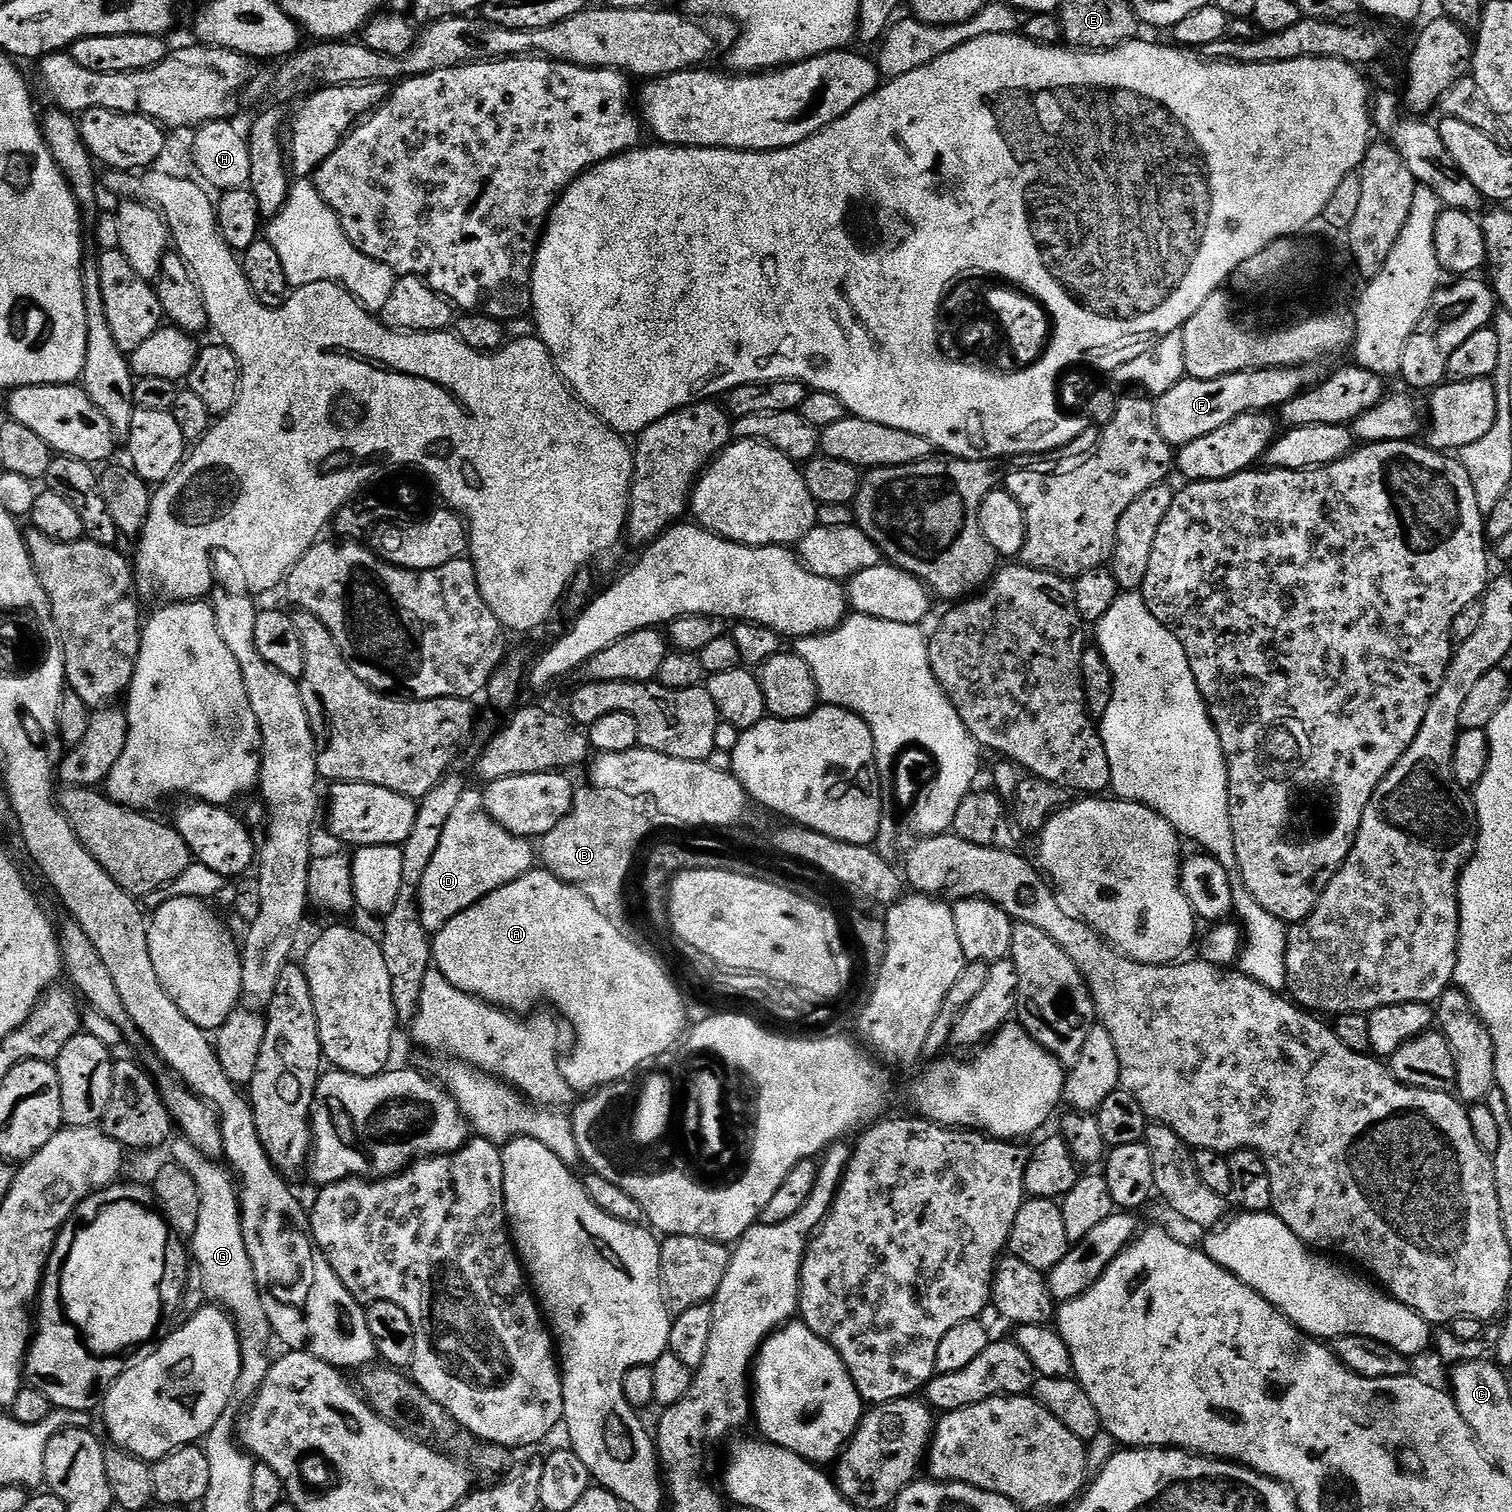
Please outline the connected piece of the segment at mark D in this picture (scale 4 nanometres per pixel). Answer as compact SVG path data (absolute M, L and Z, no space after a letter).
M466 790L458 806L454 806L454 814L450 814L450 822L446 822L446 830L442 830L442 842L438 842L438 851L430 858L430 866L426 866L426 874L422 874L420 887L420 913L422 926L429 934L435 934L450 922L462 910L474 906L486 894L522 878L533 871L538 856L532 853L531 839L510 834L510 830L502 830L490 814L486 814L483 795L479 791Z

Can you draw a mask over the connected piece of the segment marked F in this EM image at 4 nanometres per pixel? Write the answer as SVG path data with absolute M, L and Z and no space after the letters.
M1263 368L1257 372L1226 374L1222 378L1213 380L1193 380L1191 378L1177 380L1172 388L1165 388L1163 392L1159 393L1158 399L1155 401L1158 430L1162 434L1162 438L1166 438L1166 442L1173 446L1194 442L1194 438L1202 438L1202 434L1210 434L1210 430L1218 430L1218 426L1226 426L1226 422L1247 412L1263 413L1265 410L1279 409L1280 405L1290 402L1290 398L1305 391L1304 375L1305 373L1298 368Z

